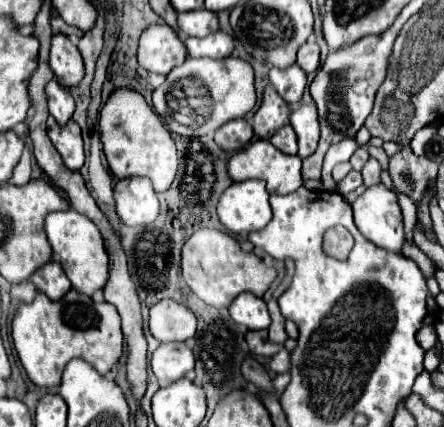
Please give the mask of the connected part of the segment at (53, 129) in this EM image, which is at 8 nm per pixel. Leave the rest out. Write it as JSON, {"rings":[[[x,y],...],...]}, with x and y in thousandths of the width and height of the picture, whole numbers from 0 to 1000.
{"rings":[[[110,272],[110,281],[106,281],[106,314],[110,314],[119,342],[128,347],[128,356],[137,361],[146,389],[160,393],[160,398],[178,398],[187,389],[187,379],[191,379],[191,361],[187,361],[182,300],[173,295],[173,286],[155,281],[146,295],[133,295]]]}

